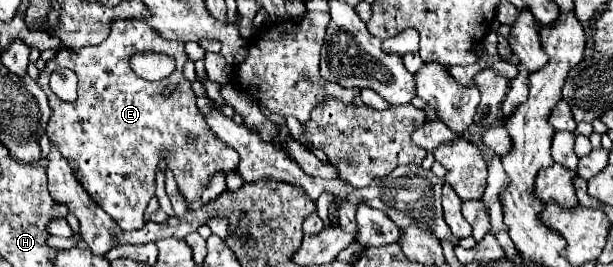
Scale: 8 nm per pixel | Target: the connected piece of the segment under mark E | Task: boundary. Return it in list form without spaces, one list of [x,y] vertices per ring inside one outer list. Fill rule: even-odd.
[[[121,19],[113,21],[109,37],[97,46],[83,47],[78,51],[57,51],[56,57],[47,63],[47,67],[39,75],[39,87],[49,97],[51,107],[51,119],[47,125],[47,135],[51,143],[61,151],[61,155],[69,161],[69,165],[75,169],[79,181],[83,183],[85,191],[93,197],[93,201],[103,207],[105,213],[109,213],[117,225],[123,231],[141,229],[145,225],[145,209],[149,199],[155,193],[155,169],[161,161],[161,149],[167,149],[167,165],[175,173],[179,191],[187,201],[197,201],[207,187],[209,179],[215,171],[235,171],[239,165],[239,155],[235,149],[227,147],[221,139],[215,137],[215,133],[207,127],[203,115],[199,113],[195,105],[195,93],[191,89],[191,83],[183,77],[183,65],[187,61],[185,45],[179,41],[165,41],[159,37],[157,31],[153,31],[145,21],[137,19]],[[137,51],[159,51],[175,59],[175,71],[163,79],[149,83],[141,77],[137,77],[129,67],[129,57]],[[57,68],[69,68],[79,77],[79,97],[73,103],[61,101],[51,89],[49,89],[49,75]],[[167,83],[177,83],[179,89],[171,97],[163,97],[161,89]]]

